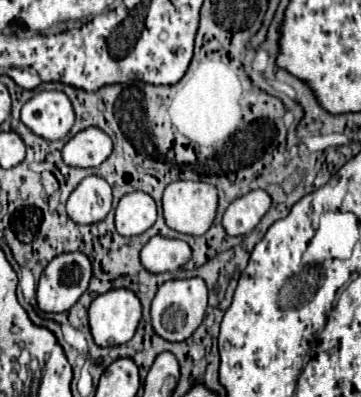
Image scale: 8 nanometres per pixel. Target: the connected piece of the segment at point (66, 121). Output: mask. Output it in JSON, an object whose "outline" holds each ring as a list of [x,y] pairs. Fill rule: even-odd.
{"outline":[[[40,91],[20,111],[20,121],[38,137],[64,139],[74,123],[70,99],[62,91]]]}

